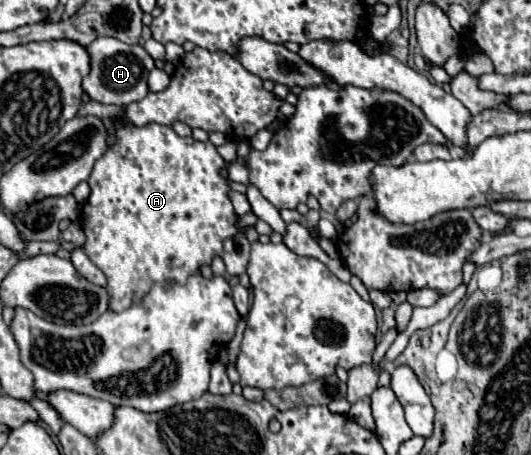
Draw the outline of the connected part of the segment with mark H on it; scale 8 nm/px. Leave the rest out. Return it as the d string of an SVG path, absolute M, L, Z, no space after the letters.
M96 38L88 46L90 56L90 72L82 78L82 88L90 96L90 100L100 104L116 104L116 106L128 106L132 102L142 100L148 94L148 74L154 68L154 60L148 56L148 52L140 46L128 46L116 38Z

